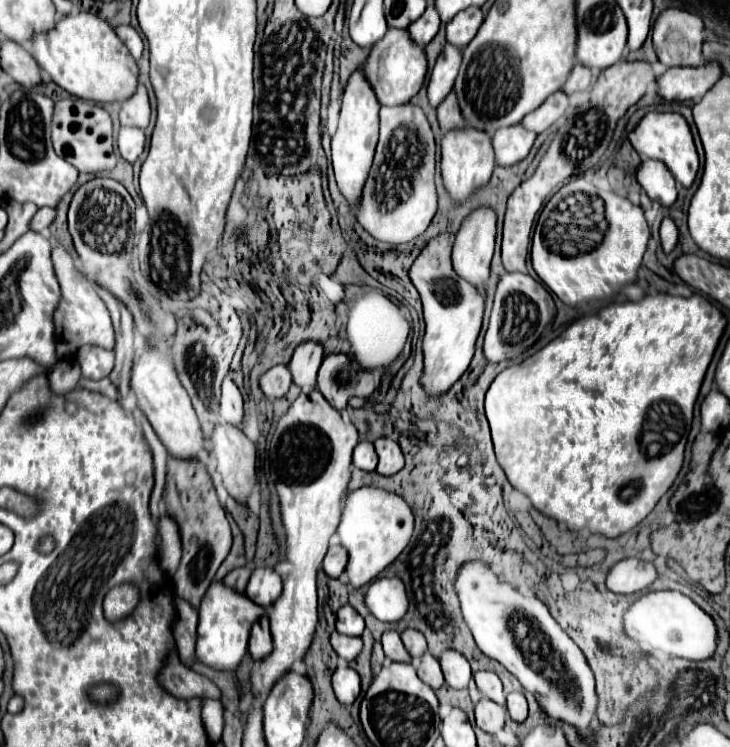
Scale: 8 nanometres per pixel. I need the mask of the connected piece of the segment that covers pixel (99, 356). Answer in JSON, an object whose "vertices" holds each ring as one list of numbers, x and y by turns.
{"vertices":[[83,346,75,354,75,358,81,364,83,378,89,378,89,380,101,380,109,376,109,372,113,370,113,362,115,362,113,352,99,348,99,346]]}

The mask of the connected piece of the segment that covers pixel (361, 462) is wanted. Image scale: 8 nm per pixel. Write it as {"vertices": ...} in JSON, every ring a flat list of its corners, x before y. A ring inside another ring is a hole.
{"vertices":[[359,442,355,452,353,452,353,464,361,470,375,470,377,466,377,454,375,454,375,448,371,442]]}

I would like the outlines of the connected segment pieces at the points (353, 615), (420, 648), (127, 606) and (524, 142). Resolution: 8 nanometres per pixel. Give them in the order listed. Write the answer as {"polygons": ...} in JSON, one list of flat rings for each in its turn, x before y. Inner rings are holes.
{"polygons":[[[345,604,337,612,337,624,335,626,337,626,337,632,341,632,345,636,361,636,365,622,363,622,361,614,351,604]],[[403,630,401,632,401,640,405,644,405,648,409,650,409,654,413,656,413,662,417,664,421,654,427,652,427,640,419,630]],[[131,584,115,586,103,600,103,612,109,622,119,622,133,612,139,602,139,592]],[[521,124,497,130,493,136,497,164,511,166,511,164,523,160,529,154,535,138,537,138,537,134,533,134,533,130,525,130,525,126,521,126]]]}

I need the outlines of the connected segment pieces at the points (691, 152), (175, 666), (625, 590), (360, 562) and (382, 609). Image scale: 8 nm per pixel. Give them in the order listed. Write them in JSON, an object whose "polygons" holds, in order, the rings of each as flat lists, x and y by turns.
{"polygons":[[[649,112,629,132,629,140,631,140,633,148,639,154,665,162,667,168,671,170,673,178,677,182,681,182,685,188,689,188,693,184,693,180,697,176,697,170,699,170,699,156,697,156,697,150,695,150,695,144,693,144,689,124,681,114,675,114,675,112]],[[179,658,169,660,169,666,165,666,165,672,161,674,161,682,169,688,173,696,179,698,221,698,221,690,217,684,213,684,209,678,185,668]],[[625,558,611,568,607,576,607,586,611,592,617,594,635,594,647,590,657,578,659,572,651,562,639,558]],[[359,488,349,492,343,500,343,516,337,528,341,544,349,552,349,584,353,588,361,588,375,580,377,574,383,572,405,550,413,534,413,524,413,512,401,496,381,488]],[[383,576,371,582,365,602,375,618,381,622,397,622,405,616,409,608,409,598,405,592,405,584,397,576]]]}

